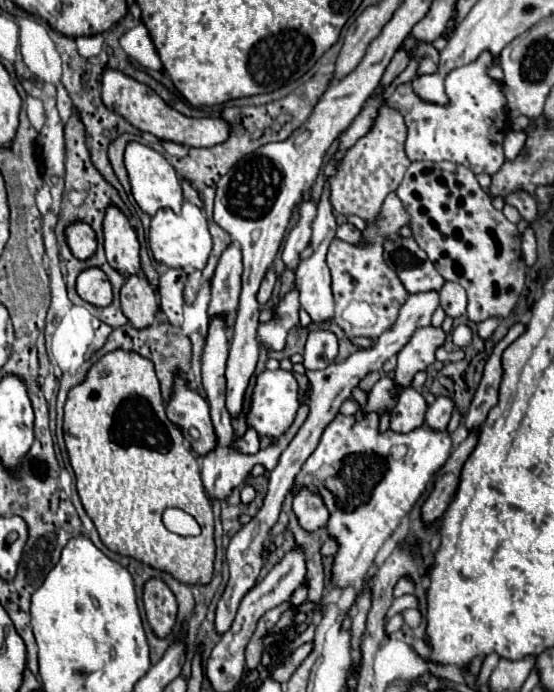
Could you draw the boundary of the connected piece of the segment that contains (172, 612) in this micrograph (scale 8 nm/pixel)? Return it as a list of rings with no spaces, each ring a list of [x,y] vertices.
[[[151,578],[145,584],[143,604],[147,622],[155,636],[159,638],[169,636],[177,622],[177,602],[173,592],[169,592],[169,588],[165,588],[165,584],[161,584],[159,578]]]

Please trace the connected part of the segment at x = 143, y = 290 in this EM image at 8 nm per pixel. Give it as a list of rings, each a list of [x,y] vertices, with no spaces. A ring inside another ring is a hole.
[[[129,276],[127,282],[123,284],[121,310],[137,330],[153,324],[159,304],[157,304],[153,288],[143,276]]]

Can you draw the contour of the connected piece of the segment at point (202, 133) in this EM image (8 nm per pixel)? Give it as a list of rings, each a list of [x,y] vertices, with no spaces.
[[[107,68],[101,76],[101,98],[109,110],[123,116],[137,130],[149,132],[161,140],[171,140],[175,144],[193,146],[193,148],[207,148],[213,144],[221,144],[221,140],[225,140],[225,136],[229,136],[229,128],[225,128],[225,120],[221,120],[221,118],[187,118],[187,116],[179,114],[177,110],[169,108],[149,86],[145,86],[113,68]]]

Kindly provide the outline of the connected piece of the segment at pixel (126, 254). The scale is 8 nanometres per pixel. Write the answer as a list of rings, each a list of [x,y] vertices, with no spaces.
[[[107,208],[103,232],[105,232],[105,254],[111,268],[121,272],[123,276],[139,274],[141,272],[139,240],[121,210]]]

